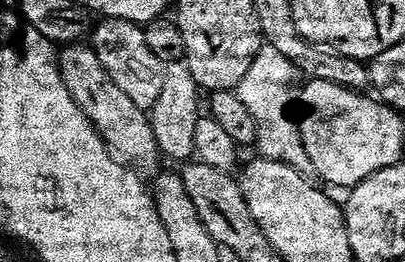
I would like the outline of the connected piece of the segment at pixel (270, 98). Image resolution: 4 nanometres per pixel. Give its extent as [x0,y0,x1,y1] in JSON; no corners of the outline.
[235,44,317,175]

